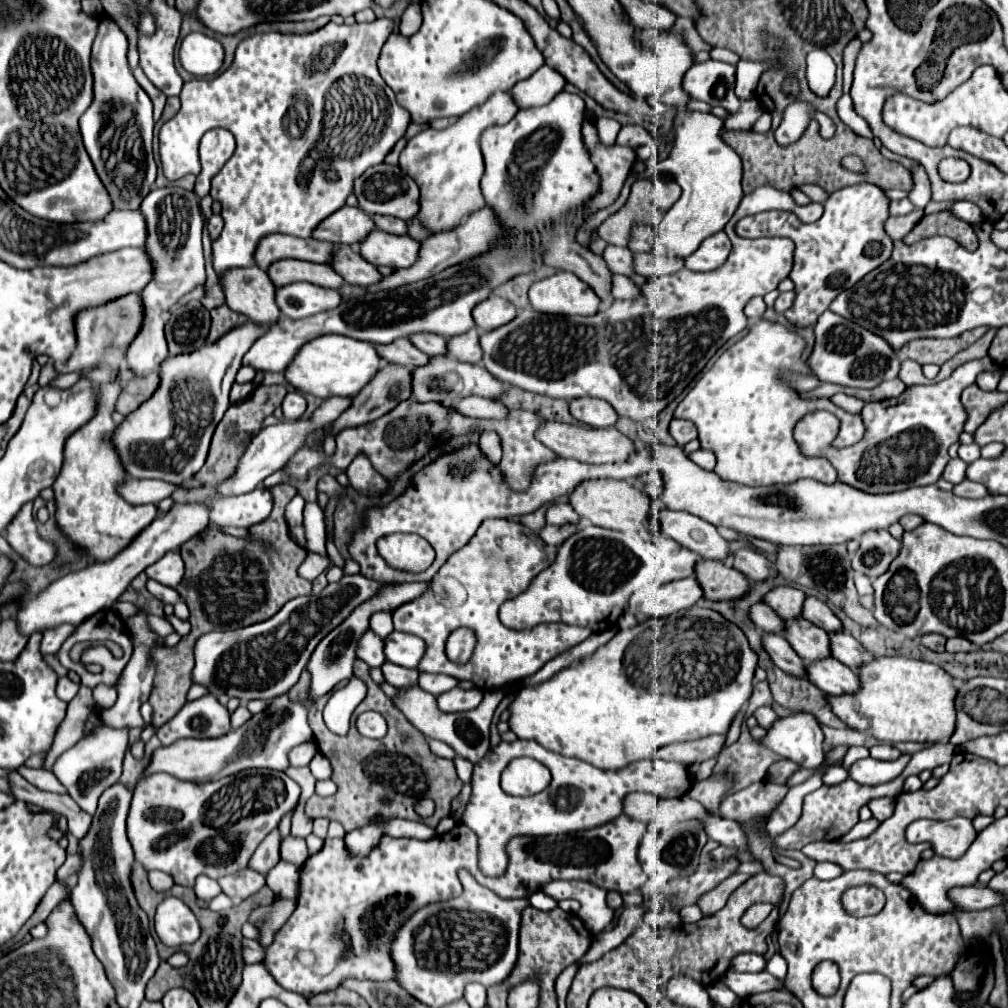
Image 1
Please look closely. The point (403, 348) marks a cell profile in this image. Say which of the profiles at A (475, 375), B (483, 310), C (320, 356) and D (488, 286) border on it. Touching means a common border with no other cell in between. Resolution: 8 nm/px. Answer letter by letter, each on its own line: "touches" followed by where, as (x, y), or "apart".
A: touches (422, 365)
B: apart
C: touches (377, 353)
D: touches (389, 342)

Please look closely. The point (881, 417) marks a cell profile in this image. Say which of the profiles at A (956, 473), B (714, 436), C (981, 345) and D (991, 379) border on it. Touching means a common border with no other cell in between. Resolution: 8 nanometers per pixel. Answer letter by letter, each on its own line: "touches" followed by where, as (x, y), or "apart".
A: touches (943, 468)
B: touches (861, 436)
C: touches (957, 366)
D: touches (985, 371)

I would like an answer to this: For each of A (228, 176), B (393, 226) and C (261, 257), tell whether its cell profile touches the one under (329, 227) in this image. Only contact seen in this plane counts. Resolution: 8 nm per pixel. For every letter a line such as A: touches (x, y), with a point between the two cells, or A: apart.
A: touches (326, 217)
B: touches (372, 221)
C: touches (323, 240)

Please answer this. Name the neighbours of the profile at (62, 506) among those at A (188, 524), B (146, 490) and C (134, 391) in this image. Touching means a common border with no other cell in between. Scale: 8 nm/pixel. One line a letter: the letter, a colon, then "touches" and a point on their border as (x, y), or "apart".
A: touches (129, 542)
B: touches (128, 501)
C: touches (117, 397)

